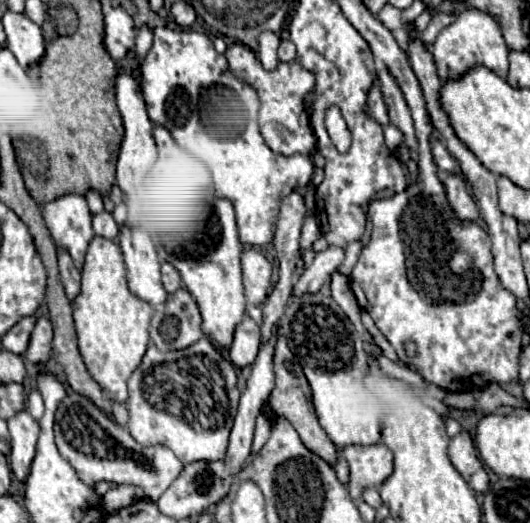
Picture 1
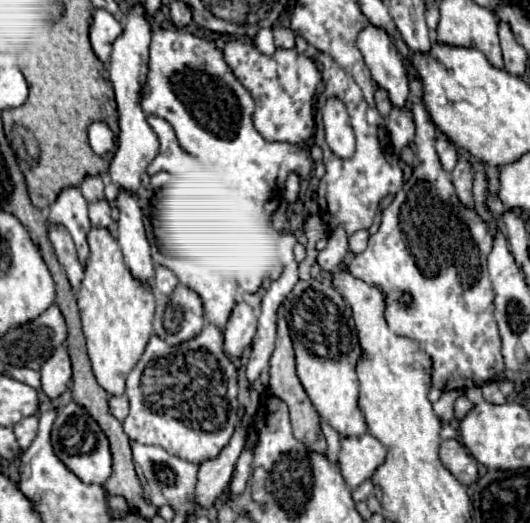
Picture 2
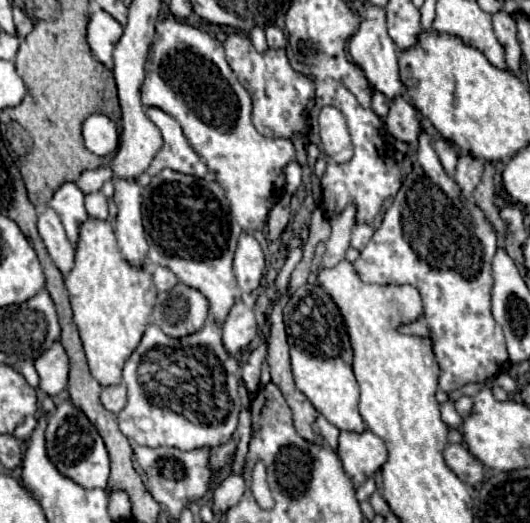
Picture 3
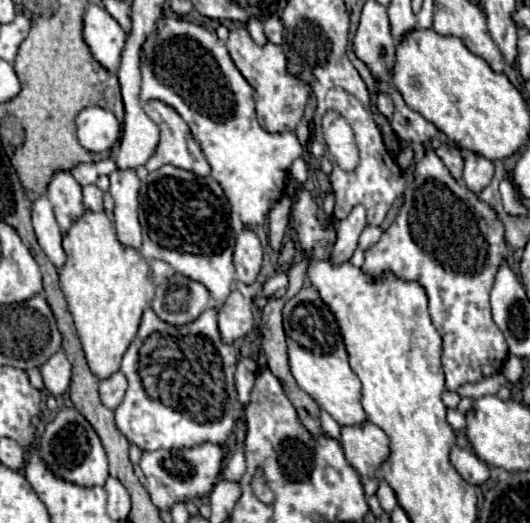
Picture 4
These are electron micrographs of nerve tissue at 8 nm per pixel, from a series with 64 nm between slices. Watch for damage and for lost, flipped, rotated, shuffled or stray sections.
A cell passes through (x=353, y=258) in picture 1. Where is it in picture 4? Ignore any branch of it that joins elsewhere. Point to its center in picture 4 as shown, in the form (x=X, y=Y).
(x=369, y=237)

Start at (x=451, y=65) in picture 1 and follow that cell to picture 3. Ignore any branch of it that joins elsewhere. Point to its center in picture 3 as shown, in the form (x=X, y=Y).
(x=457, y=16)

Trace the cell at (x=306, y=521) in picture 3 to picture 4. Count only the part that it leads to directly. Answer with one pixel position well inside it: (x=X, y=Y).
(x=316, y=487)

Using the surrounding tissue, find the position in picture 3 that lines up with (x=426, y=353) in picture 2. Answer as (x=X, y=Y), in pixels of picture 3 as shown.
(x=428, y=355)

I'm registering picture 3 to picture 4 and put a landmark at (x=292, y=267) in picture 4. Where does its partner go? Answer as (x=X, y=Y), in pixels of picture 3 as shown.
(x=291, y=265)

